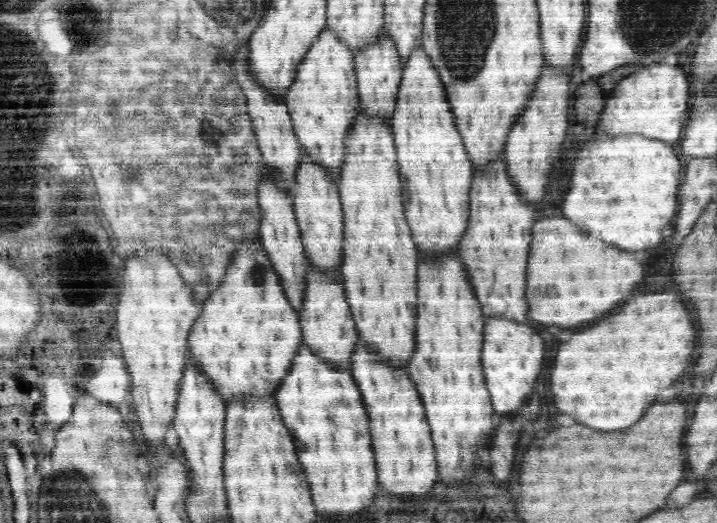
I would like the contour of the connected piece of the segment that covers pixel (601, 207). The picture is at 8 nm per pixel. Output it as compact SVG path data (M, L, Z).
M600 136L588 142L576 154L572 162L572 176L568 184L568 192L564 196L560 212L570 218L580 230L592 234L598 240L616 244L624 250L646 250L662 240L662 228L668 226L678 208L678 186L680 186L682 164L674 153L674 146L658 140L650 140L644 136L622 136L610 138Z

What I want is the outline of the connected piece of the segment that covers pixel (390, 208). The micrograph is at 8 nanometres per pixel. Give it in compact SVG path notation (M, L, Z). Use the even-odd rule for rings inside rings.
M363 114L362 118L358 118L358 126L354 126L354 138L350 138L350 152L354 158L350 158L350 164L348 164L348 170L346 174L342 174L342 190L339 190L339 197L341 200L342 210L343 210L343 225L345 230L345 241L343 242L343 257L342 264L340 268L340 274L342 274L342 285L344 288L344 293L346 293L346 298L348 304L350 304L350 312L352 313L352 318L354 319L356 330L358 331L359 338L362 339L362 344L371 350L379 362L395 368L395 370L407 369L414 352L416 352L416 290L417 290L417 268L418 268L418 249L415 248L414 241L411 237L410 227L406 216L404 216L404 210L402 210L402 181L399 175L399 164L397 161L397 152L394 144L394 135L392 134L392 129L388 130L390 126L388 124L381 124L379 118L373 118L373 116L365 116Z

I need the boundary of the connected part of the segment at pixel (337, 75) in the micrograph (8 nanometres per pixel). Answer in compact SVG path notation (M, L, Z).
M330 29L322 30L321 36L313 42L309 52L302 58L301 64L297 66L297 80L284 96L284 104L286 104L291 116L294 132L298 137L300 146L303 148L303 152L309 160L314 161L314 164L318 164L325 170L335 186L339 181L339 170L346 156L346 135L361 108L353 58L354 54L350 52L346 45L342 44L342 41L338 41L338 37L330 32Z

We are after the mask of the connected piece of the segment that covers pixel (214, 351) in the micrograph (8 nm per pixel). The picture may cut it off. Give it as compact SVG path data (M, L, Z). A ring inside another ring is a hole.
M240 244L236 256L230 264L220 288L214 293L204 306L200 307L201 316L193 324L187 342L189 358L193 368L207 378L214 390L220 390L219 398L272 398L264 394L274 394L285 378L286 373L294 366L294 358L300 352L303 336L299 325L298 313L294 312L286 300L279 284L278 275L271 268L270 259L262 244Z

